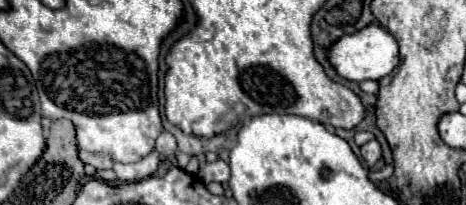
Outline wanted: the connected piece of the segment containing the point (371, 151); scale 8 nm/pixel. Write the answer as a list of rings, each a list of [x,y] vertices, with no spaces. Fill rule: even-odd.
[[[374,139],[374,141],[368,141],[366,145],[362,145],[362,157],[364,157],[366,165],[372,167],[372,165],[382,157],[382,147],[380,147],[380,143]]]

